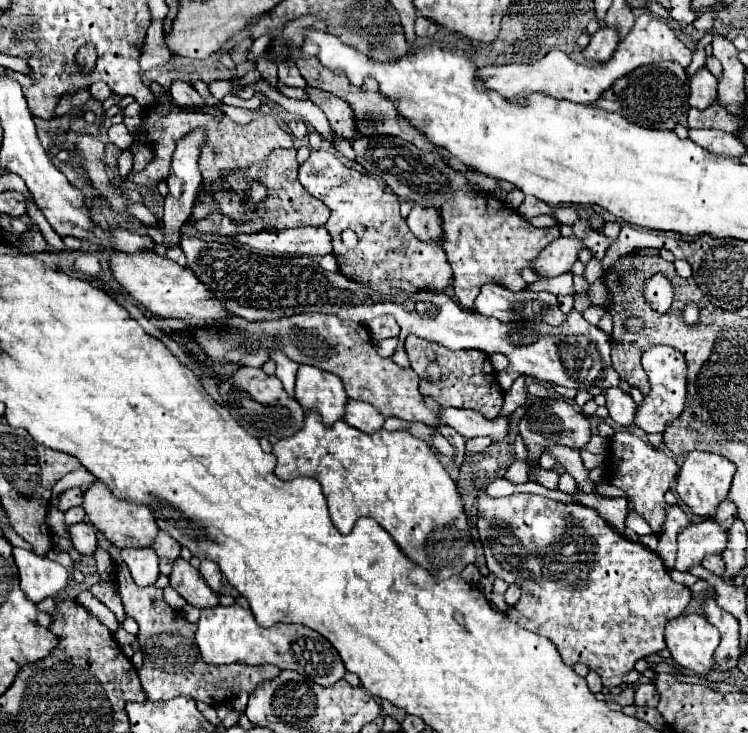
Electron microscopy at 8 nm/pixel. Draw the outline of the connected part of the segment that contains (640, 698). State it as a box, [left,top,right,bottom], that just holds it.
[634,684,658,706]

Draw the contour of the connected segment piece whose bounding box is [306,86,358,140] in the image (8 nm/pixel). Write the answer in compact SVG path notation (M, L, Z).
M306 86L306 92L310 96L310 100L322 108L322 112L326 114L326 118L330 120L330 126L336 134L354 140L358 136L356 130L356 120L354 120L354 112L350 108L350 104L346 104L346 100L334 96L332 92L326 90L316 90Z

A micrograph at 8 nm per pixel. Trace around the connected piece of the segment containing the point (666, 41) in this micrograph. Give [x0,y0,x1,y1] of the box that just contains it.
[480,14,692,104]

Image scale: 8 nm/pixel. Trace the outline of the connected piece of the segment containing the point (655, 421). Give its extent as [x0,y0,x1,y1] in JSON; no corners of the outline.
[634,346,686,432]

